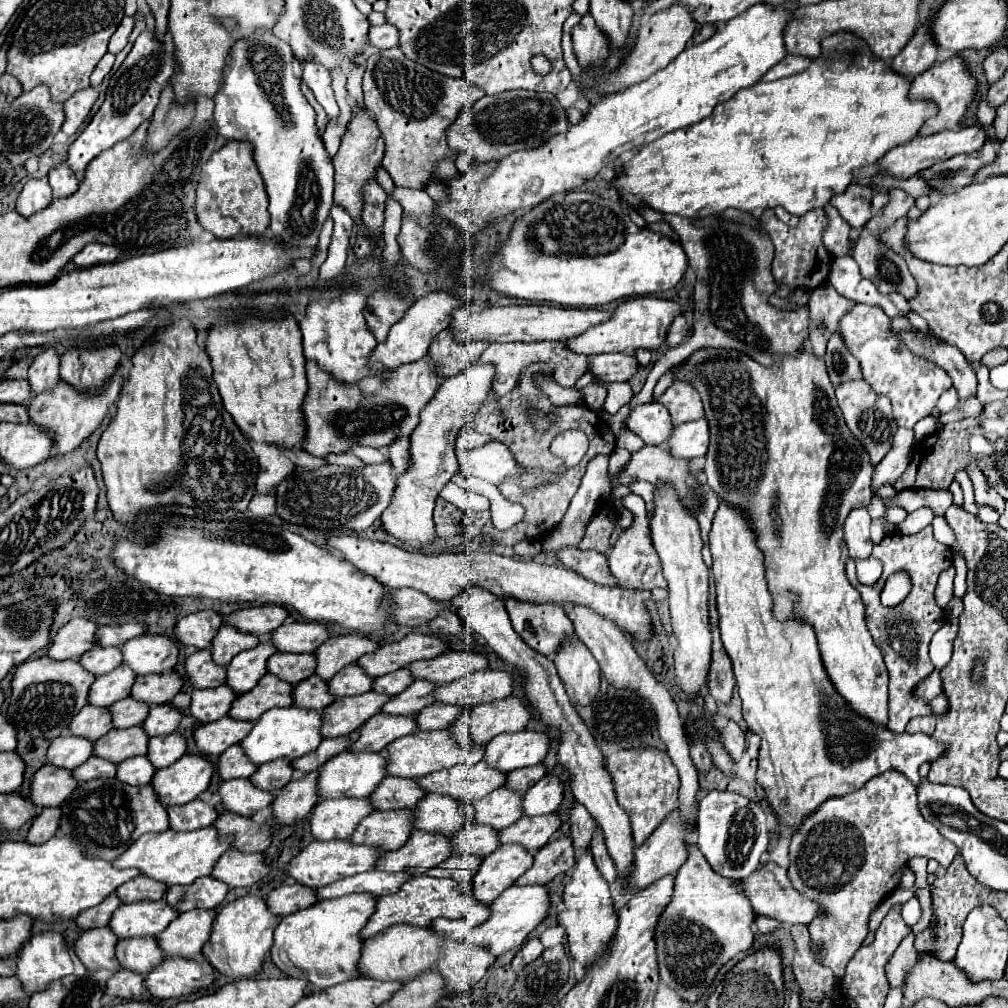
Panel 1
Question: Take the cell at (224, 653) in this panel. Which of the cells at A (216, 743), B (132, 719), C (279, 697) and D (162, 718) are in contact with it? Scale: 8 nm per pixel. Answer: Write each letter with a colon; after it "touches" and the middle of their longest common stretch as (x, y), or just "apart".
A: apart
B: apart
C: apart
D: apart

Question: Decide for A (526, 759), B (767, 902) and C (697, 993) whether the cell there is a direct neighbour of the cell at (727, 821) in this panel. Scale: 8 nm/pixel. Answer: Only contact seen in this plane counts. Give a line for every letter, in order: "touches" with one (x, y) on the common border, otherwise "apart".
A: apart
B: touches (750, 873)
C: touches (709, 865)

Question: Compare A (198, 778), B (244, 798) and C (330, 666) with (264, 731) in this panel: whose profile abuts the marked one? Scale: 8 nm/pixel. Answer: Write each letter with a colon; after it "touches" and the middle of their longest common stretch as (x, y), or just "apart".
A: apart
B: apart
C: apart

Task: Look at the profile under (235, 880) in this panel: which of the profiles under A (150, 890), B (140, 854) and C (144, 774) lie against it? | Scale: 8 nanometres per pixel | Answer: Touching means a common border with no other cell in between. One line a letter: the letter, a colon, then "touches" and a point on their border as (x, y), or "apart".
A: apart
B: touches (218, 859)
C: apart

